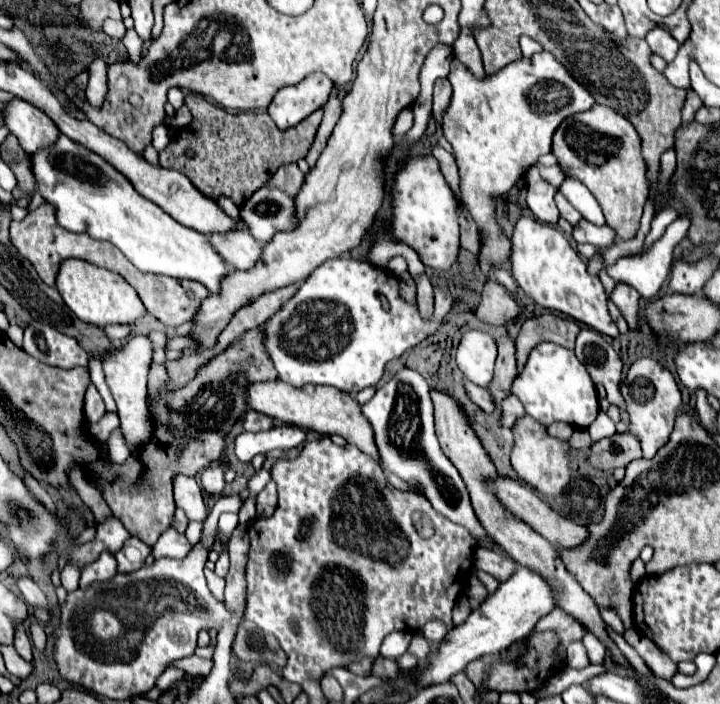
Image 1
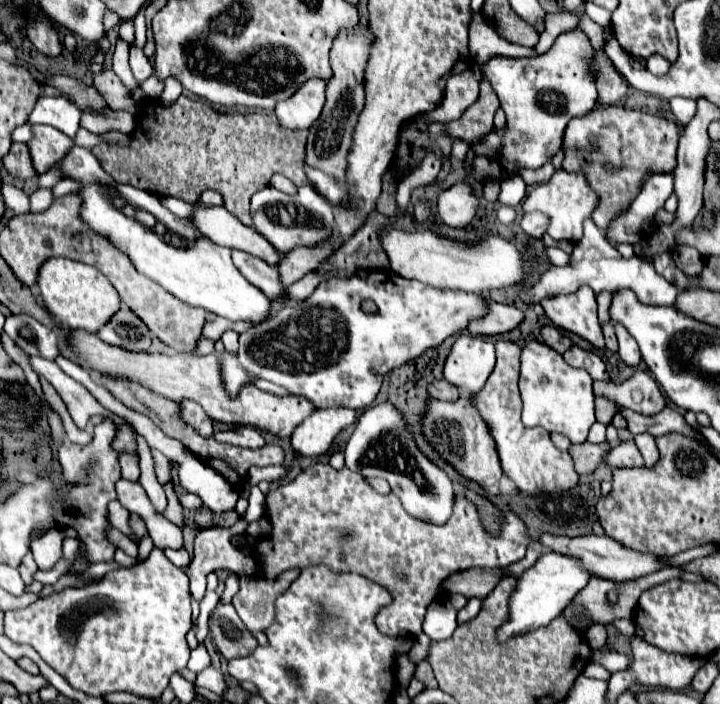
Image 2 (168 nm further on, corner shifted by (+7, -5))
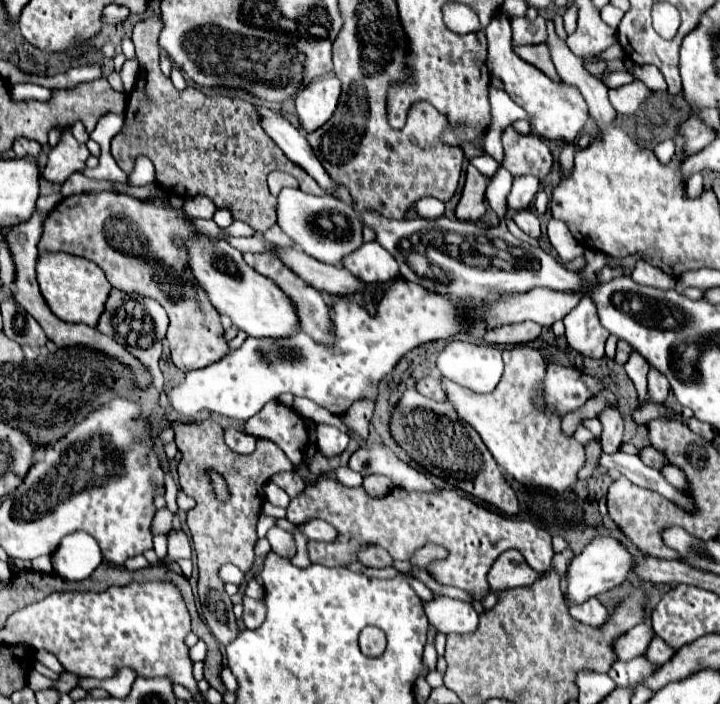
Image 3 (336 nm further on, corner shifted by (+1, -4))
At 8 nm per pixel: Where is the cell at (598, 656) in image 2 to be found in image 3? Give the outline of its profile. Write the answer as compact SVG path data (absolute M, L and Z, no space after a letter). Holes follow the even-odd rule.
M653 635L651 641L649 641L649 645L647 645L647 651L643 653L643 657L649 659L651 665L663 665L667 659L671 659L673 653L675 651L669 645L665 645L657 635Z

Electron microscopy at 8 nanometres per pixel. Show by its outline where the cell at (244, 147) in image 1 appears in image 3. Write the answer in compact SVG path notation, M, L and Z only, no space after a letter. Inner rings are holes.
M151 17L145 21L139 21L133 27L133 43L135 51L139 57L139 79L129 93L127 99L127 109L125 109L125 127L119 135L113 137L111 141L111 155L115 157L117 165L129 173L135 165L135 159L139 155L145 155L153 161L155 165L155 181L157 185L169 193L169 195L179 195L179 197L195 197L195 195L205 195L209 197L217 207L229 209L233 219L239 219L247 225L251 225L257 233L265 233L271 225L275 225L275 197L267 189L267 173L269 171L285 171L293 175L301 191L311 193L311 195L325 195L325 191L315 183L313 177L307 177L299 165L293 161L287 161L285 153L275 147L275 141L263 133L263 127L259 125L259 113L255 113L255 107L251 103L233 103L233 99L227 99L223 103L215 103L215 95L207 95L199 89L187 87L185 91L177 91L171 81L161 73L159 67L159 33L163 29L161 17Z

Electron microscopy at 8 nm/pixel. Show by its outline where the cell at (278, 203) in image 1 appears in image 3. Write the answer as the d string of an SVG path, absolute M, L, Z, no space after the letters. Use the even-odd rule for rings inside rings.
M285 187L277 195L277 225L309 257L315 257L317 261L331 263L331 265L339 265L343 255L355 251L363 243L361 239L363 223L359 221L355 209L331 195L315 197L315 195L303 193L301 189Z

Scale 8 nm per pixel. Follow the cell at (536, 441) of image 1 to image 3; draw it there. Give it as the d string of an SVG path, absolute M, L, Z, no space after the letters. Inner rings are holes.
M515 345L503 351L503 361L505 373L493 393L471 393L469 389L441 377L447 397L455 405L459 417L477 429L505 473L521 485L549 487L563 493L577 483L577 471L585 465L585 447L573 437L565 437L561 433L561 421L557 417L543 415L533 407L533 399L537 399L537 385L541 385L545 373L545 361L539 351L527 345Z

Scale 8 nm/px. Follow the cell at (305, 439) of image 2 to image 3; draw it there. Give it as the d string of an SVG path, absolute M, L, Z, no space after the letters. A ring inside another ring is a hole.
M317 423L317 451L325 457L333 457L345 451L349 443L347 433L343 433L341 429L333 427L333 425L325 425L325 423Z

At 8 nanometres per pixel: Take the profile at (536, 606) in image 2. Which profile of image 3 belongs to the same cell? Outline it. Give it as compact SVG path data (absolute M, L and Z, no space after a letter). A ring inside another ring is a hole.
M603 535L595 537L579 555L569 559L569 563L567 563L567 573L565 573L567 589L563 593L563 603L567 607L581 605L581 603L585 603L591 597L621 585L627 579L627 575L629 575L631 563L633 563L631 553L617 539L603 537Z

